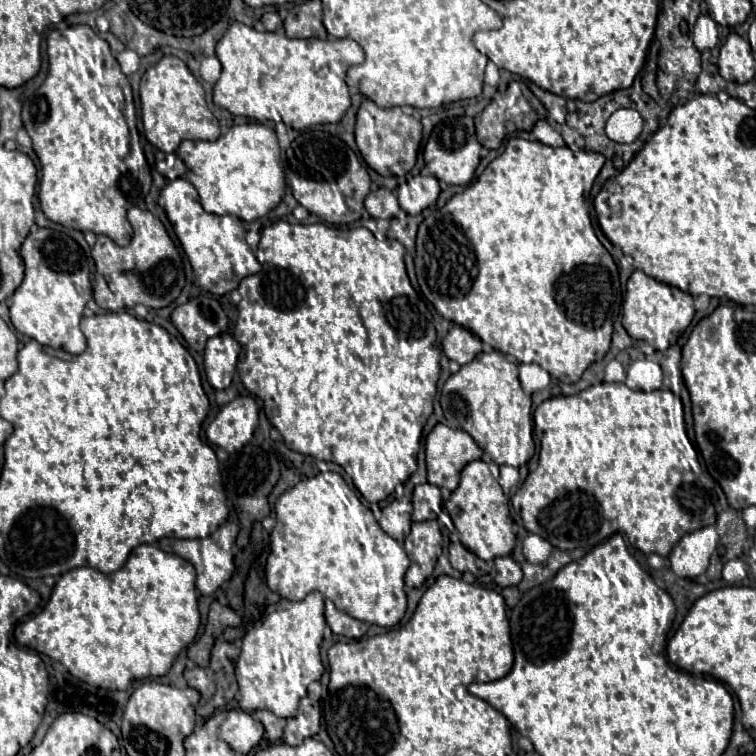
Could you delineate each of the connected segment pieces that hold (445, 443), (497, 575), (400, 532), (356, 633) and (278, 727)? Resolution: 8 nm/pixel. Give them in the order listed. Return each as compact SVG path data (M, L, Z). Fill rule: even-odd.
M437 424L425 440L429 482L439 488L445 486L447 490L455 490L465 464L479 460L481 454L483 450L467 432Z
M503 556L495 558L490 576L499 586L517 586L523 578L523 570L511 556Z
M393 500L389 506L383 508L379 526L399 544L403 544L403 538L411 530L411 510L411 502L407 500Z
M325 600L325 620L333 634L341 634L341 636L349 636L349 638L361 638L369 628L365 622L337 610L331 600Z
M257 710L255 718L265 726L269 742L277 742L283 736L283 720L277 718L273 712L269 712L269 710Z

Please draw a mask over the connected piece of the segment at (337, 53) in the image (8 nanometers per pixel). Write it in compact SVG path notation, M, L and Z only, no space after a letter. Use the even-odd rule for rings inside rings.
M233 22L223 38L217 42L217 58L223 64L221 78L213 88L213 102L219 108L229 110L235 116L253 118L257 122L285 122L295 130L303 130L315 124L339 122L345 110L351 106L349 90L345 84L347 68L365 62L363 48L353 40L293 40L278 32L260 32L241 22Z

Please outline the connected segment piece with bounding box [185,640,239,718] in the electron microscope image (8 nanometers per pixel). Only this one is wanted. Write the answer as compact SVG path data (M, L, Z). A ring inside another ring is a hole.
M217 640L211 652L211 664L207 668L193 668L193 670L185 670L185 680L191 688L199 690L201 700L197 704L197 714L199 716L211 716L215 712L215 708L225 706L227 702L233 700L233 696L237 694L237 680L235 680L235 660L239 656L239 650L235 644L229 644L225 640Z

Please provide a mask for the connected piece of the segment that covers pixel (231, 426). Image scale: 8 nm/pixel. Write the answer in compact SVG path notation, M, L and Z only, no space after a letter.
M237 396L225 404L207 428L207 440L227 452L243 448L257 428L259 406L253 396Z

